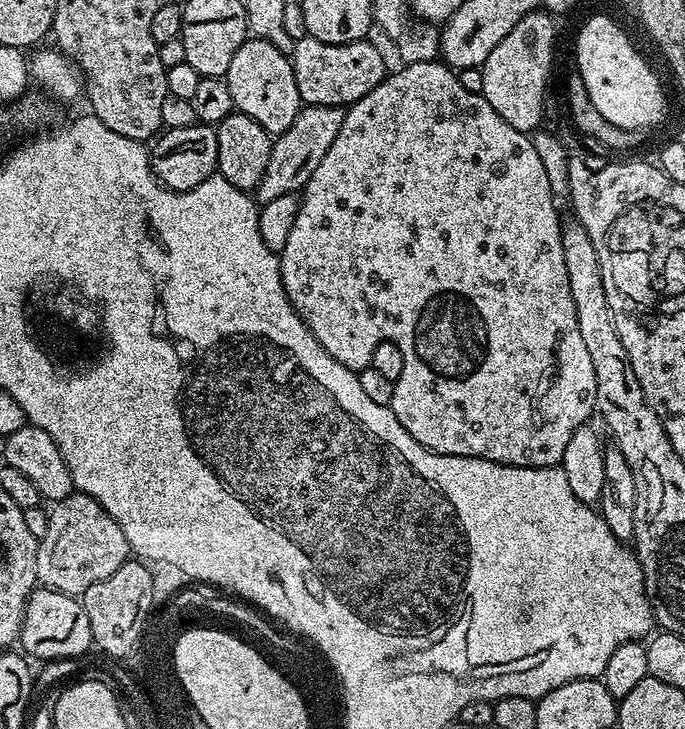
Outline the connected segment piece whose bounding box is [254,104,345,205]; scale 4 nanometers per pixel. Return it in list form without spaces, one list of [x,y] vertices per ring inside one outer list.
[[[310,104],[301,107],[300,112],[290,122],[290,130],[275,137],[270,150],[270,162],[266,162],[266,170],[257,182],[254,196],[261,205],[274,198],[282,198],[282,194],[296,194],[303,189],[304,184],[318,170],[318,162],[326,158],[326,150],[338,138],[338,130],[342,130],[345,109],[338,106],[318,106]]]

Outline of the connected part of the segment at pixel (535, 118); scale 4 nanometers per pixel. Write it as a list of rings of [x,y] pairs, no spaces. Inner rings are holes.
[[[542,10],[531,12],[519,19],[510,34],[490,52],[480,67],[480,93],[490,106],[514,129],[533,133],[544,114],[544,96],[554,60],[556,44],[555,20]]]

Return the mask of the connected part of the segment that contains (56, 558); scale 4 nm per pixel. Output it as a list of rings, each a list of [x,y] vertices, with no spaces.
[[[73,491],[71,496],[55,501],[48,512],[46,534],[38,542],[38,566],[35,567],[37,583],[44,588],[69,596],[82,596],[94,582],[108,578],[118,566],[130,559],[130,549],[126,542],[126,534],[122,534],[122,526],[102,508],[94,498],[84,492]]]

